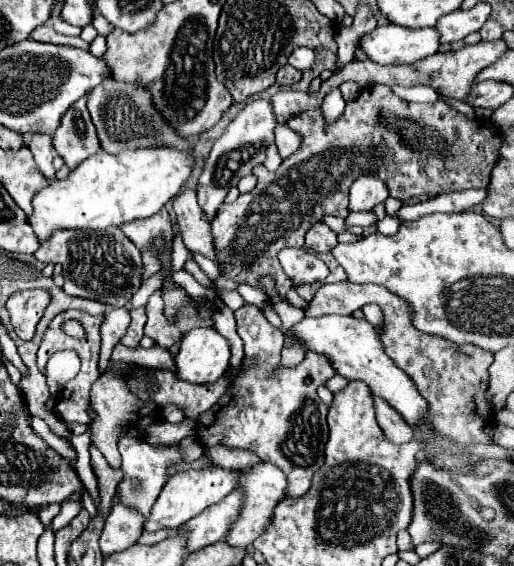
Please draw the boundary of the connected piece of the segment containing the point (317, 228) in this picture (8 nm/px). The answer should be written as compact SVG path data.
M316 223L310 227L310 231L306 233L306 247L314 249L318 253L328 253L330 249L334 249L334 245L338 243L336 233L324 225L324 223Z

